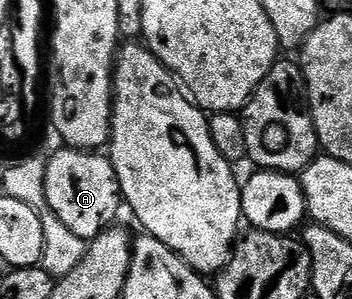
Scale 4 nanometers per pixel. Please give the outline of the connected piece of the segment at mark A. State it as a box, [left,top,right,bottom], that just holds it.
[46,146,122,242]

